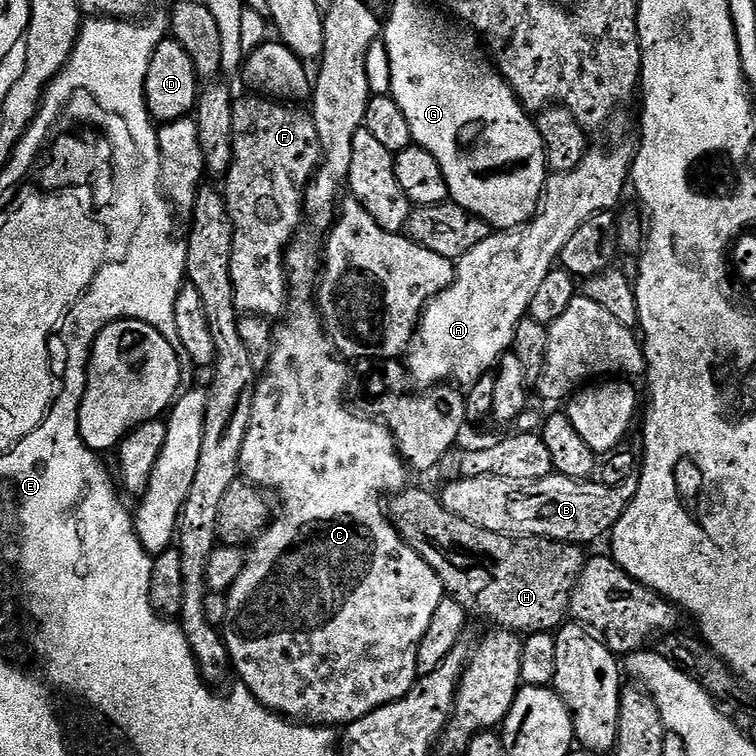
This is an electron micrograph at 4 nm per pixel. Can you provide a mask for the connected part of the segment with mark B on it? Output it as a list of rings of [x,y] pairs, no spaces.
[[[559,474],[537,480],[468,476],[456,478],[453,484],[446,485],[439,497],[450,514],[458,514],[458,518],[466,518],[466,522],[482,526],[482,530],[494,530],[494,534],[589,546],[611,533],[630,506],[639,485],[636,478],[618,486],[606,486],[592,478],[575,480]]]

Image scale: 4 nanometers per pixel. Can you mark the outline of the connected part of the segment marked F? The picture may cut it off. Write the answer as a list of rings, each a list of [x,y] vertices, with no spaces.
[[[244,94],[232,105],[234,138],[232,165],[222,184],[224,203],[234,222],[234,250],[230,258],[230,278],[234,282],[236,311],[250,316],[280,318],[285,315],[288,298],[286,253],[288,245],[301,231],[304,215],[304,192],[320,166],[320,139],[311,115],[300,106],[269,100],[255,94]]]

